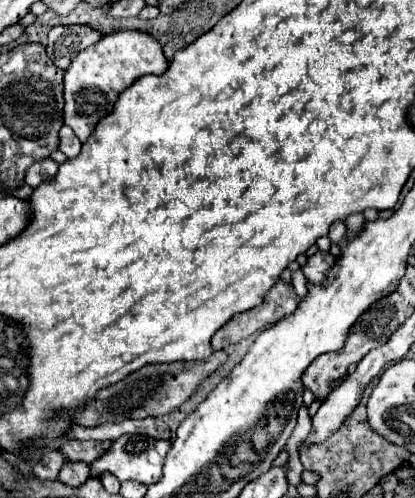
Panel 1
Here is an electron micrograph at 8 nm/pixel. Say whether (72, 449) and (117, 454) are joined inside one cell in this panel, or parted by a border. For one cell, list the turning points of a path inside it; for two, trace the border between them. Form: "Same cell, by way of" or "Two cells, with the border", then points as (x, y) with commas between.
Two cells, with the border (89, 466), (94, 461), (96, 461), (97, 458), (100, 458), (101, 454), (104, 454), (105, 450), (108, 450), (109, 446), (112, 446), (113, 442)

